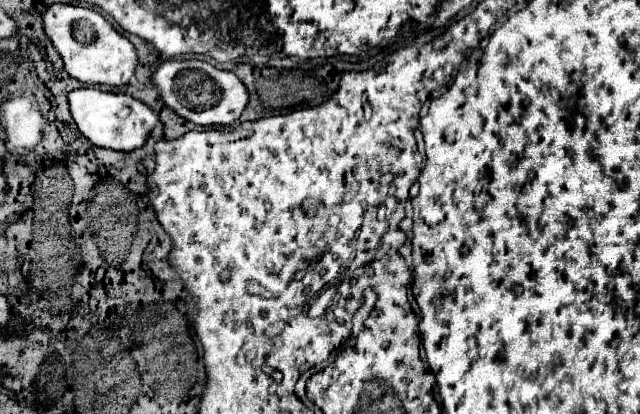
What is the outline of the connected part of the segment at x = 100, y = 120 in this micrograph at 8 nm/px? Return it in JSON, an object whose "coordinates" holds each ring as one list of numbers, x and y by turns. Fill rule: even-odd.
{"coordinates":[[79,88,67,94,71,116,79,128,79,132,95,146,109,148,109,150,123,150,129,152,145,144,149,132,155,126,161,126,159,116,145,106,143,102,115,92,103,92,99,88]]}

